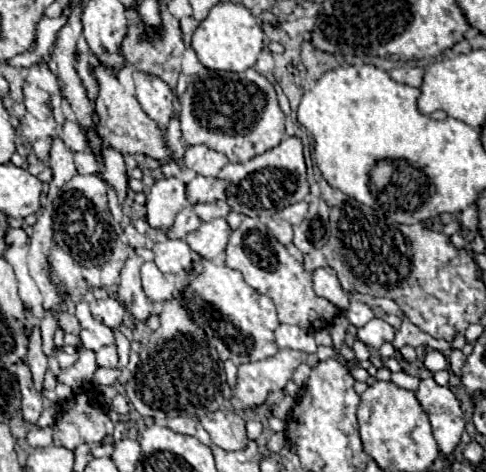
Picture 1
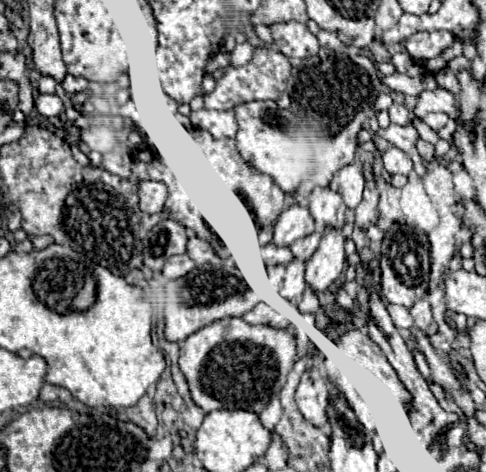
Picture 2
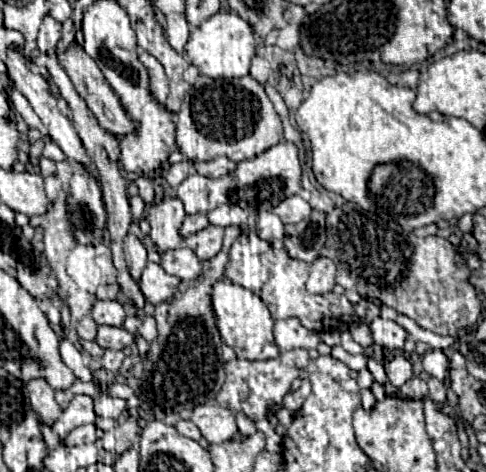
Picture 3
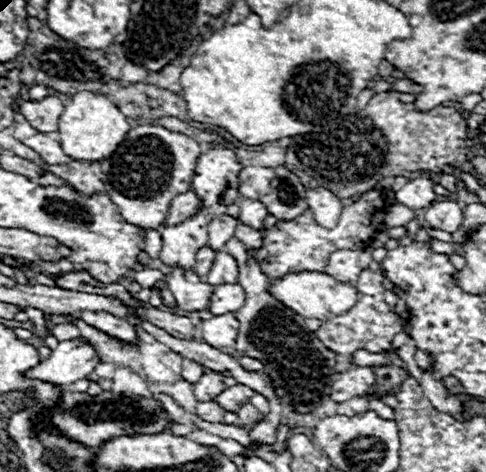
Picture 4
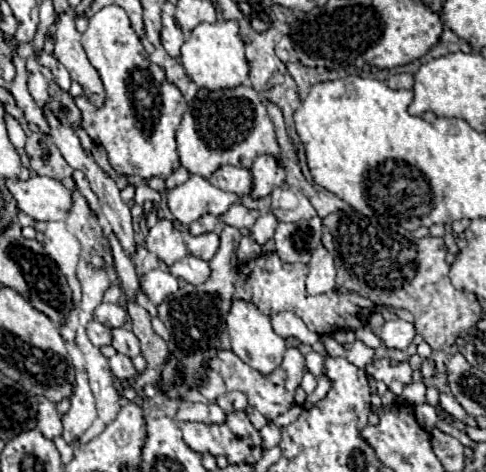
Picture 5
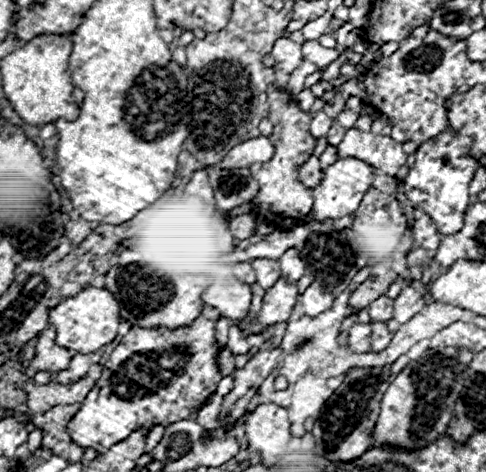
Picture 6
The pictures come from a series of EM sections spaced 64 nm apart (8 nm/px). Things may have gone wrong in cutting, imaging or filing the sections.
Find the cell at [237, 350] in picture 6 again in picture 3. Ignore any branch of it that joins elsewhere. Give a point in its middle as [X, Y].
[146, 192]

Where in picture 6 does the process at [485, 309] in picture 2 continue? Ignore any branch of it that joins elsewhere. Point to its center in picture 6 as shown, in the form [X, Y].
[268, 430]

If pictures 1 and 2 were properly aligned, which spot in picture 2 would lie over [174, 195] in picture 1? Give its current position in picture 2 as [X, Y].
[313, 279]

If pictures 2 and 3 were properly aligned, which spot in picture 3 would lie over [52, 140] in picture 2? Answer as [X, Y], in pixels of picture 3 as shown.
[428, 327]

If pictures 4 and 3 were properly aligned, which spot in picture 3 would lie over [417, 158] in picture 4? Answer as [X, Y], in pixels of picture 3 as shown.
[419, 310]

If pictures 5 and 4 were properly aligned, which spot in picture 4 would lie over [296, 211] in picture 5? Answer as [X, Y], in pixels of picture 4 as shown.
[261, 180]

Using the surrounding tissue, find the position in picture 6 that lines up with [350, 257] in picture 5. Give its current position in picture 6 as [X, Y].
[230, 128]

